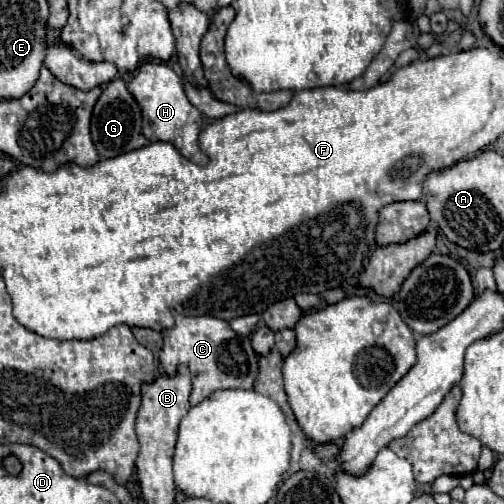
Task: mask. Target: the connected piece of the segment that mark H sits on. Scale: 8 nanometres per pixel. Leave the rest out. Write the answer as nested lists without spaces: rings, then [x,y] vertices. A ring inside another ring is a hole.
[[[146,62],[138,68],[134,78],[128,82],[128,90],[136,98],[142,110],[142,132],[150,142],[170,142],[178,148],[178,152],[196,162],[196,164],[206,164],[210,158],[200,150],[198,146],[198,136],[202,130],[202,114],[188,102],[184,88],[182,88],[182,78],[166,64],[152,64]]]

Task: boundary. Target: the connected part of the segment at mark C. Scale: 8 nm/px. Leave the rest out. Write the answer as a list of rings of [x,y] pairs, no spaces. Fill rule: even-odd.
[[[174,314],[174,318],[176,318],[174,328],[162,330],[164,348],[160,350],[160,364],[162,364],[162,368],[164,368],[164,372],[168,376],[176,376],[178,366],[186,366],[190,370],[192,384],[194,384],[192,394],[190,394],[190,404],[192,406],[200,404],[204,398],[208,398],[216,390],[250,390],[250,388],[254,388],[254,382],[256,382],[256,376],[258,376],[258,356],[256,356],[256,352],[250,346],[250,338],[238,336],[228,326],[228,322],[216,320],[212,316],[192,318],[192,316]]]

